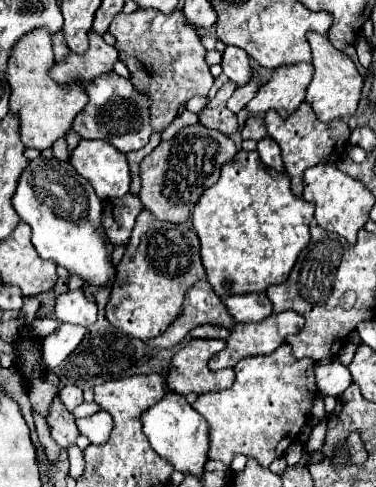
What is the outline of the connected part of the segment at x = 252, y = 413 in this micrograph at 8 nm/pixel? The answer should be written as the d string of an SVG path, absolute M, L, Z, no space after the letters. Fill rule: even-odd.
M282 343L270 355L254 355L236 363L236 379L232 387L202 393L192 407L206 419L210 427L210 459L218 459L226 465L242 453L254 457L262 467L268 467L274 459L282 457L288 445L296 439L296 433L306 425L306 413L314 399L320 395L314 381L314 361L296 359L292 347Z

